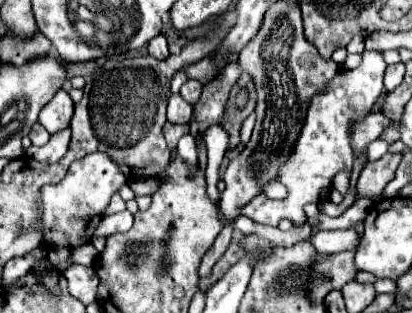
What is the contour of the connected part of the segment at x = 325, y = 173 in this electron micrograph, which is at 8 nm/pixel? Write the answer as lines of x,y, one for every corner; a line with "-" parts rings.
364,51
362,63
356,69
338,73
332,79
332,85
328,85
326,93
316,95
316,99
312,99
304,129
296,143
296,151
292,153
292,159
288,159
288,163
280,167
280,175
278,175
278,181
288,187
288,197
284,201
274,201
274,199
268,199
266,195
258,195
258,199
252,199
252,203
244,207
242,215
246,215
248,219
256,223
264,223
272,227
276,227
282,217
292,219
294,225
304,225
306,221
304,205
324,201
328,197
332,177
342,169
352,171
356,157
352,155
348,129
350,129
352,119
360,119
368,115
376,99
382,95
384,69
386,69
386,63
382,57
382,51
380,53

